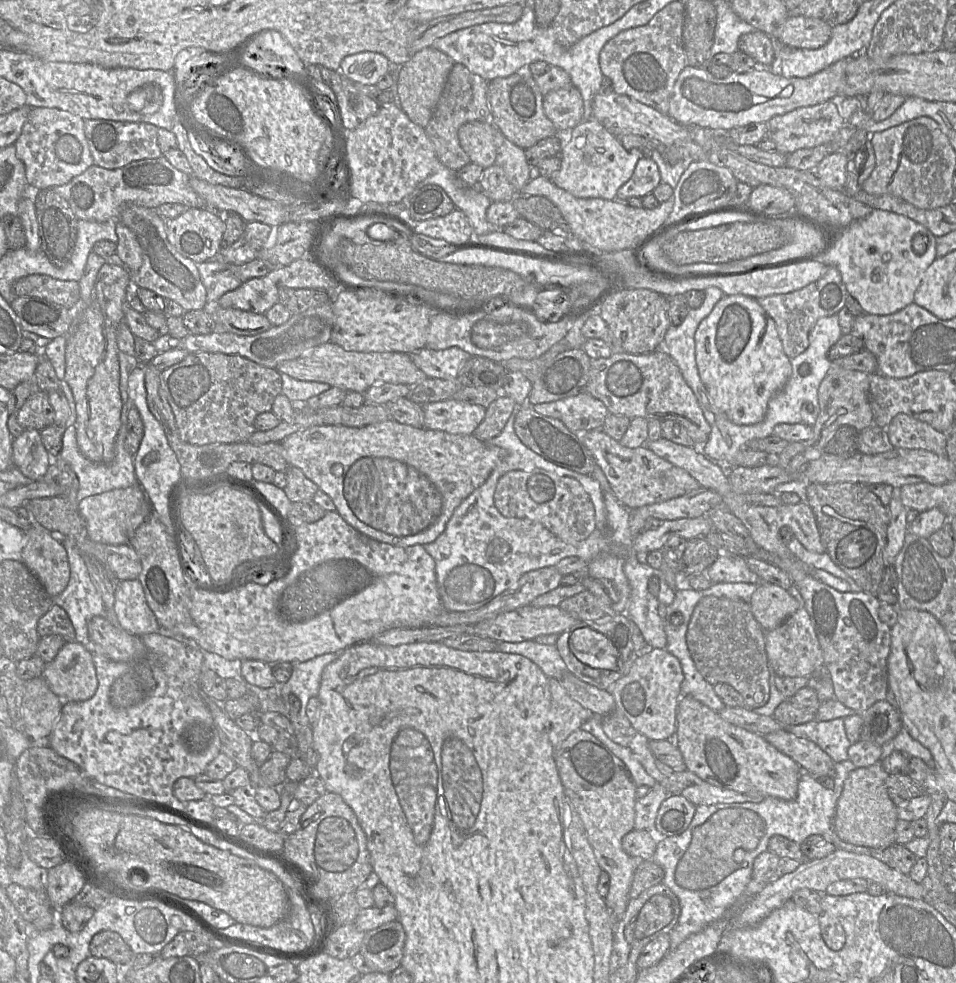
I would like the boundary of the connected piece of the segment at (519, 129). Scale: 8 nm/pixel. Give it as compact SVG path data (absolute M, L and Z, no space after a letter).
M526 70L488 82L487 100L491 110L492 123L510 142L524 150L540 140L559 133L545 115L543 98L544 95L539 90L535 78Z

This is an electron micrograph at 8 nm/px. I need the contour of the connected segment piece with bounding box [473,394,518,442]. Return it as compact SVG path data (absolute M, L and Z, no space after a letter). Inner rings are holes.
M499 396L486 408L485 417L473 435L482 442L489 442L504 429L509 417L517 410L517 405L510 397Z

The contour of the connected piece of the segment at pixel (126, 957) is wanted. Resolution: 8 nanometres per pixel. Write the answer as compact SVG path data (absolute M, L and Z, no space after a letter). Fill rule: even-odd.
M111 930L96 933L90 942L89 950L91 956L106 958L115 964L129 963L135 957L123 938Z

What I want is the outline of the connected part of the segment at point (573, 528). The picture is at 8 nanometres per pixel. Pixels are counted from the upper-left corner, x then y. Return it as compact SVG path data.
M543 469L515 470L504 474L497 482L494 504L503 516L539 522L566 543L578 543L596 528L594 506L582 485L574 478Z

